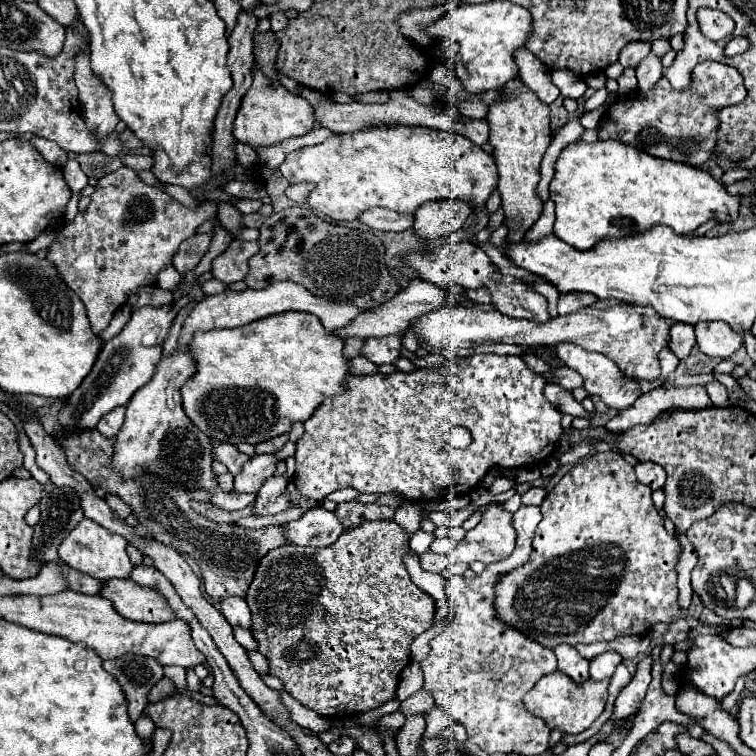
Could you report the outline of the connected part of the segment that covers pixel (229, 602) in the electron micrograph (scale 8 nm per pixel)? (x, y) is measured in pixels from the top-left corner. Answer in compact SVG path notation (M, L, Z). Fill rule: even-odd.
M242 597L222 599L222 601L220 601L220 607L222 607L222 615L226 617L226 621L228 621L232 627L250 629L250 625L252 625L252 615L250 615L250 609L248 609L248 605L246 605L246 601L244 601Z

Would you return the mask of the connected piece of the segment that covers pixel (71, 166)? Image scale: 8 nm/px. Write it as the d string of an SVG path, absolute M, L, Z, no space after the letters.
M70 159L64 165L62 171L64 171L64 179L66 179L66 183L68 183L68 187L70 187L72 193L80 193L88 185L88 177L82 173L82 169L80 169L80 165L78 165L76 159Z

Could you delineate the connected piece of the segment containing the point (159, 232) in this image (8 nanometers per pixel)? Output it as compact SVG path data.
M120 167L98 179L92 203L62 227L58 241L48 249L48 259L56 263L60 277L82 299L92 331L100 335L128 295L142 285L156 285L156 275L172 263L180 243L214 213L214 201L204 201L200 211L192 211L160 187L142 183L134 169Z

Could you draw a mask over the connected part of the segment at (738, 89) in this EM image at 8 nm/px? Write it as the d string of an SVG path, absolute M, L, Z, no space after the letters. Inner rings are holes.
M704 61L694 67L692 81L686 91L674 89L666 77L660 77L652 91L634 89L628 95L616 95L614 103L604 109L598 139L618 139L646 151L648 155L700 167L712 157L716 147L718 111L722 107L742 103L744 97L744 81L734 67Z

